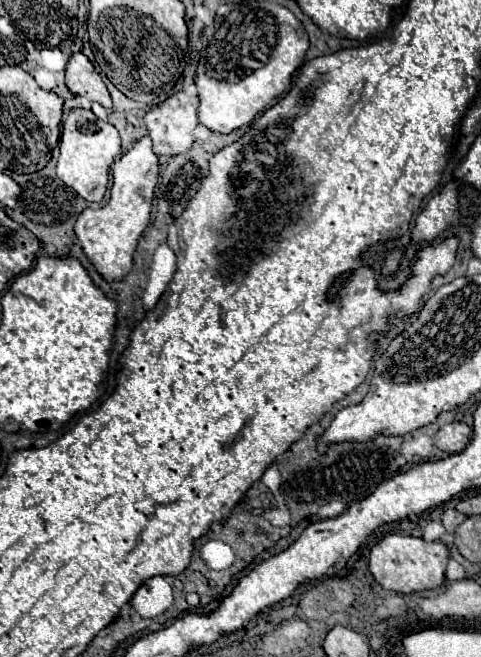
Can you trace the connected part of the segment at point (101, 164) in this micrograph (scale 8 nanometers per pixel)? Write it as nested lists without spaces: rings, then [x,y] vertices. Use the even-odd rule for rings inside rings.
[[[80,108],[70,110],[70,114],[62,124],[60,158],[56,164],[58,178],[66,186],[76,190],[88,202],[100,202],[108,186],[108,168],[118,154],[120,154],[120,136],[112,124],[98,120],[92,114],[92,110],[80,110]]]

